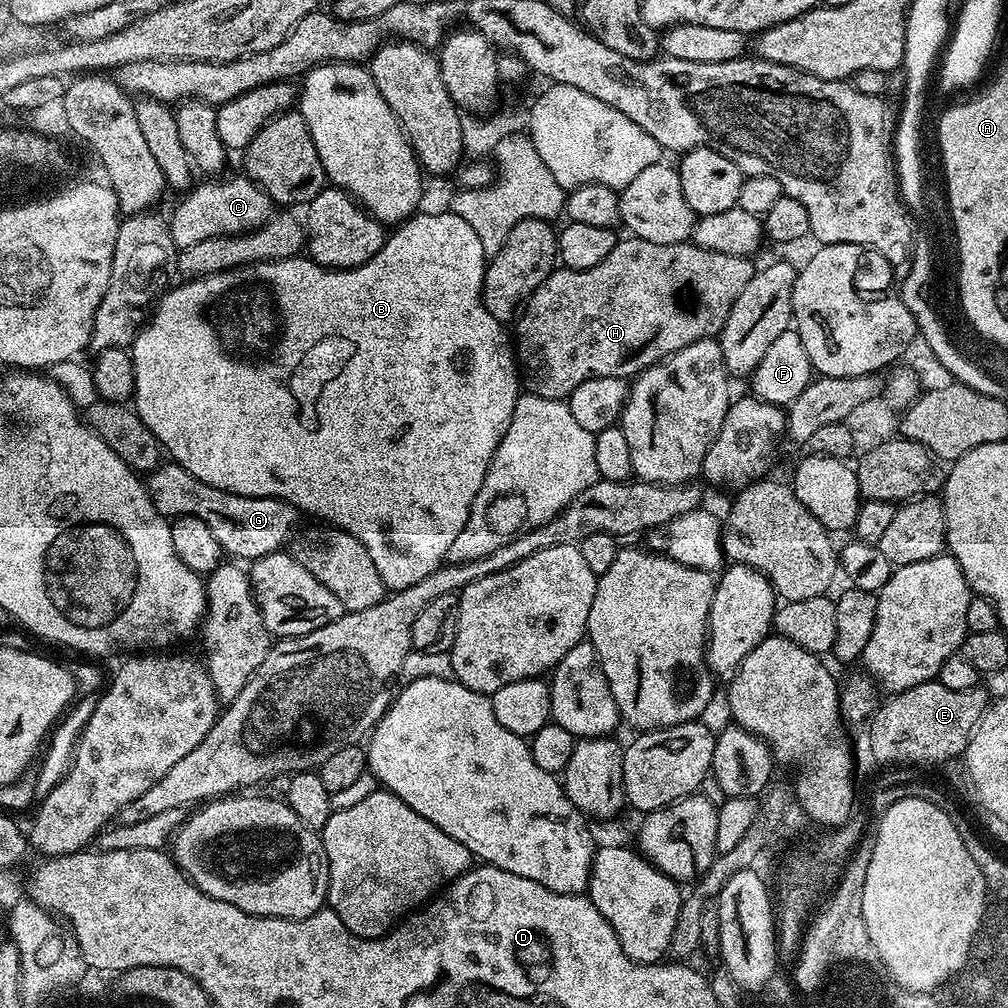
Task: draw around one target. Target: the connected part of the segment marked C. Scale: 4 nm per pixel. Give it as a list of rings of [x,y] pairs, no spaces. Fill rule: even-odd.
[[[247,175],[208,178],[205,184],[197,183],[187,189],[170,215],[170,231],[177,249],[206,242],[215,236],[238,236],[261,228],[274,214],[272,200]]]

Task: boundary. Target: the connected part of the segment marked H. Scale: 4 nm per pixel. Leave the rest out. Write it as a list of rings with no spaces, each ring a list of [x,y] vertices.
[[[629,235],[628,240],[624,238],[617,239],[614,250],[598,262],[598,266],[590,266],[590,270],[574,270],[563,266],[557,267],[538,286],[532,291],[531,296],[526,301],[526,307],[522,315],[515,321],[516,336],[514,332],[514,355],[518,365],[518,371],[526,385],[527,391],[538,398],[547,400],[564,400],[572,395],[572,392],[582,382],[597,376],[598,378],[635,378],[644,372],[650,366],[654,366],[658,361],[672,356],[678,350],[690,346],[699,340],[710,340],[719,337],[721,330],[724,329],[724,323],[728,317],[728,311],[732,309],[732,304],[746,290],[746,282],[758,271],[757,265],[746,256],[735,256],[734,254],[718,254],[714,250],[702,250],[697,244],[685,242],[682,244],[659,244],[658,242],[646,242],[642,238]]]

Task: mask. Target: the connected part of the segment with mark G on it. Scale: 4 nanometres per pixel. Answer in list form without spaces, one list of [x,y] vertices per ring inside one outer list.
[[[175,462],[163,463],[153,472],[147,473],[146,487],[148,497],[163,516],[202,518],[202,522],[210,526],[214,538],[218,538],[221,553],[228,555],[229,552],[232,555],[229,557],[240,562],[251,562],[281,551],[297,531],[298,509],[294,505],[284,500],[275,500],[273,496],[239,496],[233,492],[218,490],[194,478],[194,474]]]

